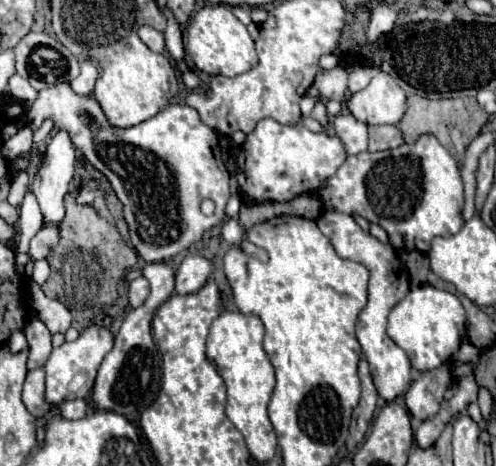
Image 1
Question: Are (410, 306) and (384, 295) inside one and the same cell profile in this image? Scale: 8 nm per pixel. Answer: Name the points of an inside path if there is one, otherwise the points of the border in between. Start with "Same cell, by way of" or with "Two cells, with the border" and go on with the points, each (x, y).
Two cells, with the border (412, 285), (409, 294), (400, 303), (397, 303), (389, 313), (387, 335), (407, 353), (414, 371)

